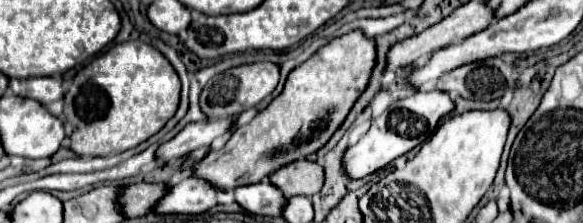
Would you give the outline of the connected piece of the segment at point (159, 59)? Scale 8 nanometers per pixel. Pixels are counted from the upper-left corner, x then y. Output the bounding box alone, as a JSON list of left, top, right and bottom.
[64,42,180,156]

